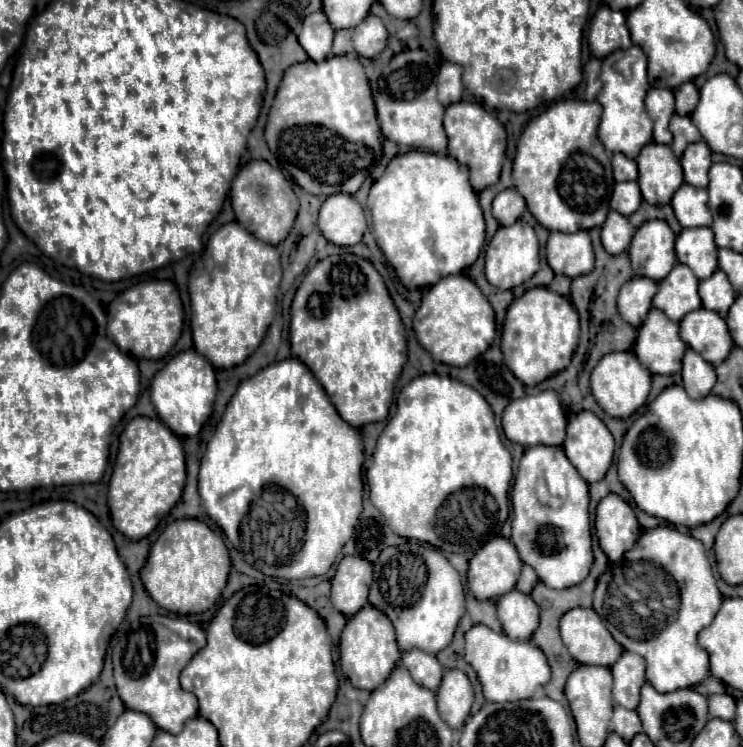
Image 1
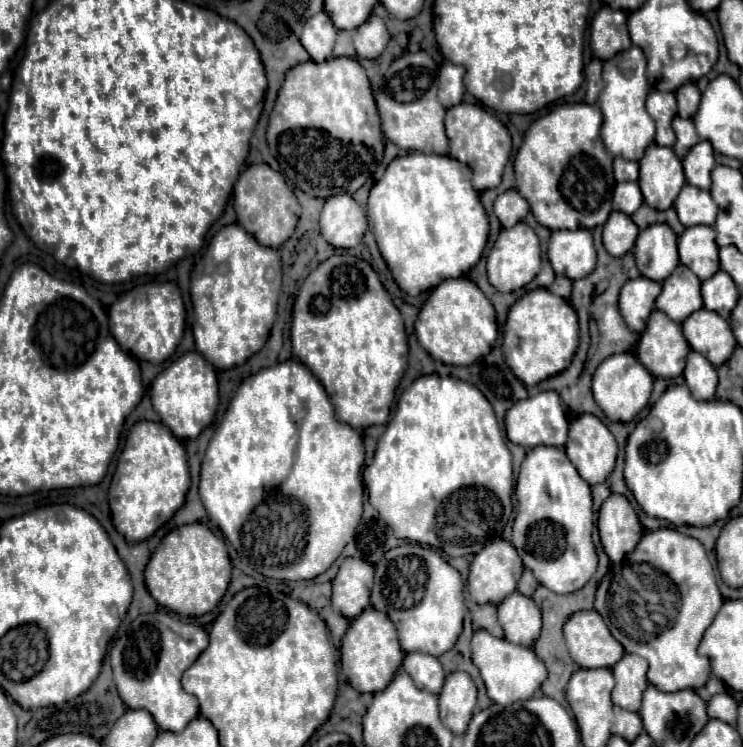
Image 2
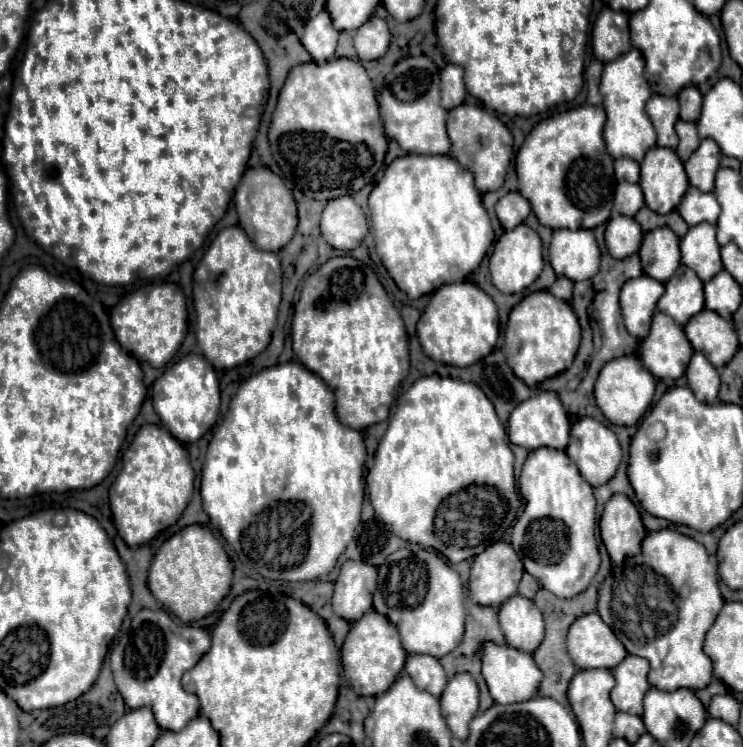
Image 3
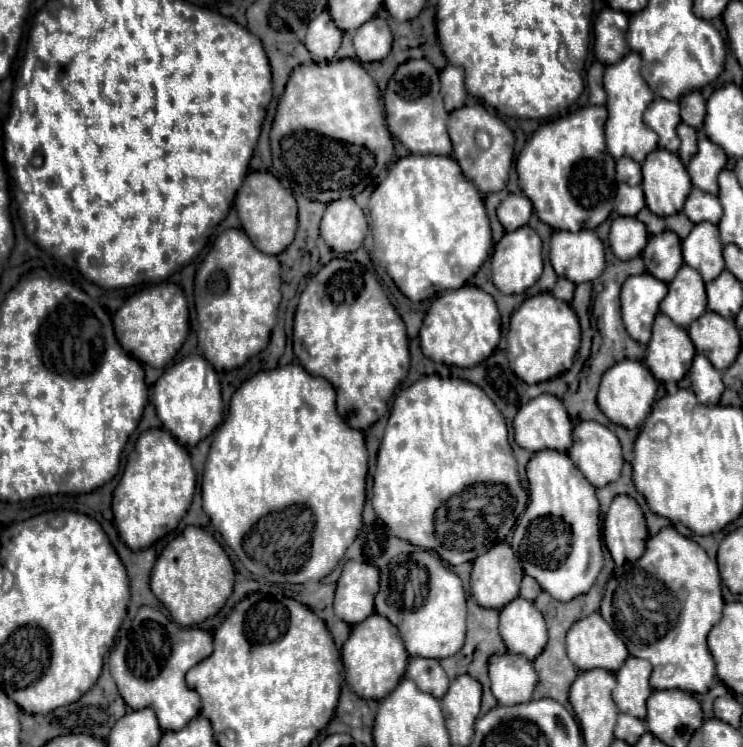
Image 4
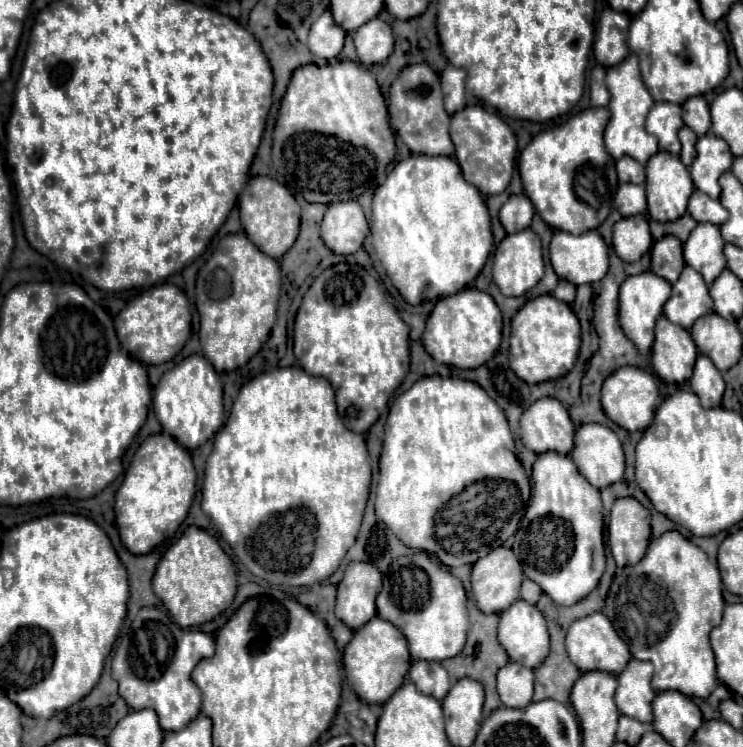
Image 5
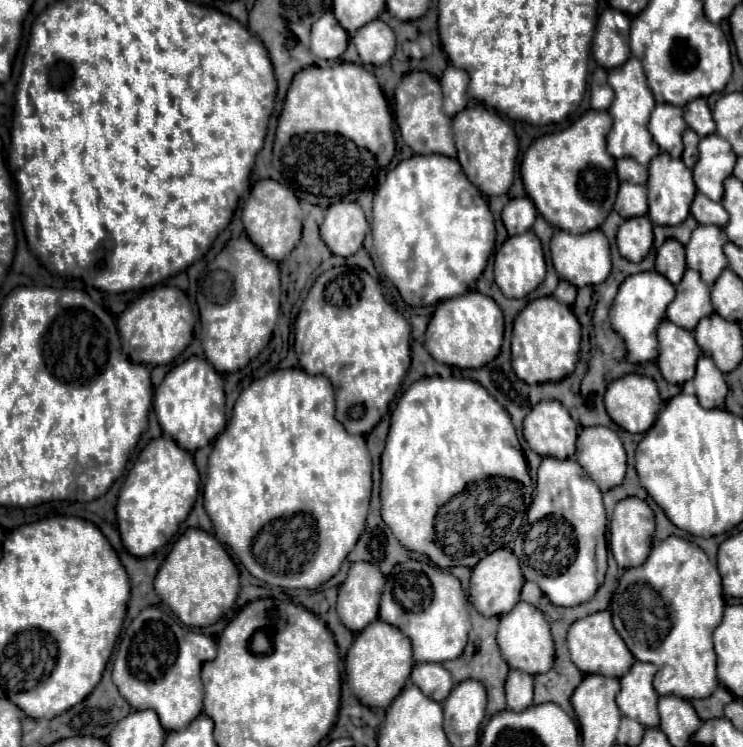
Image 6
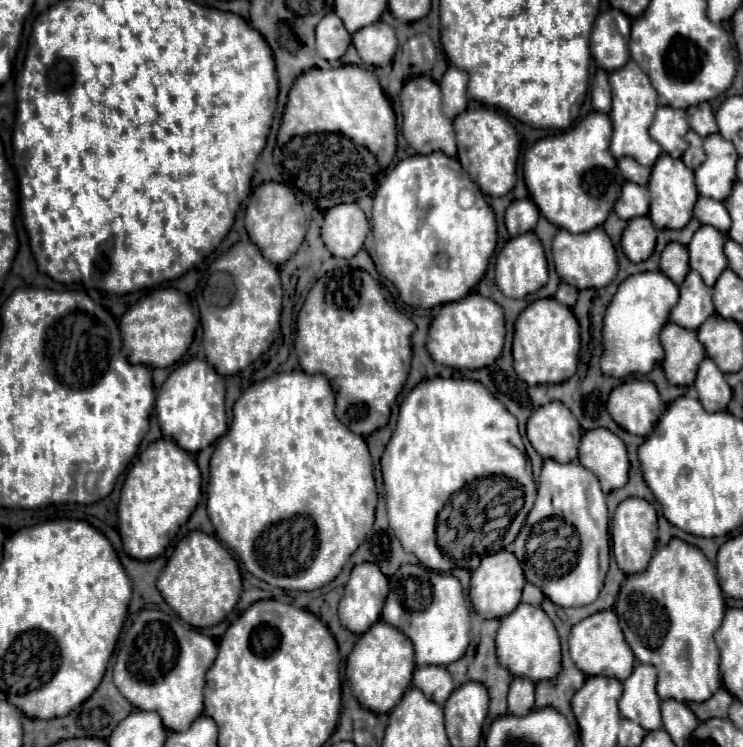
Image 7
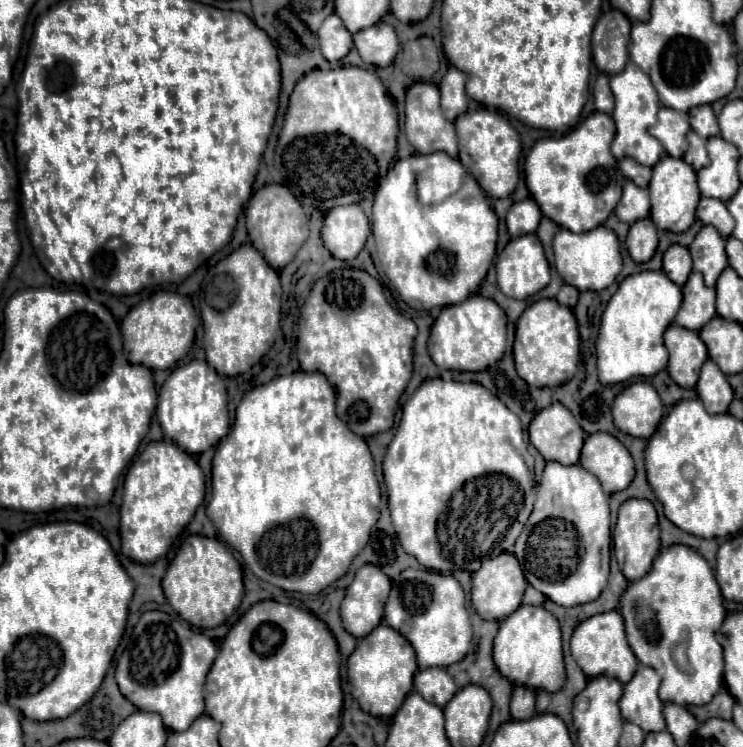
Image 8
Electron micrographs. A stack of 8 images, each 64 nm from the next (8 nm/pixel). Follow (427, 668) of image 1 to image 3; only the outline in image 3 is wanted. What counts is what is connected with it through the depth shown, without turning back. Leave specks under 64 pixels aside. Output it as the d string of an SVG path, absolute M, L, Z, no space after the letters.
M426 654L408 656L404 672L414 680L414 684L420 690L426 690L436 698L440 698L440 694L444 692L444 686L448 682L446 672L440 666L440 662L434 656L426 656Z

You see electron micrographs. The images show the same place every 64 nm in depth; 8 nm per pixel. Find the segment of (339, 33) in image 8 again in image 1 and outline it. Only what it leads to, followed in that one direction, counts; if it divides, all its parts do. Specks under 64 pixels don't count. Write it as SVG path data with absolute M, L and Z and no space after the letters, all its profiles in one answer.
M322 10L314 12L312 16L306 16L298 42L314 62L322 62L330 54L332 40L334 40L334 28L330 26Z

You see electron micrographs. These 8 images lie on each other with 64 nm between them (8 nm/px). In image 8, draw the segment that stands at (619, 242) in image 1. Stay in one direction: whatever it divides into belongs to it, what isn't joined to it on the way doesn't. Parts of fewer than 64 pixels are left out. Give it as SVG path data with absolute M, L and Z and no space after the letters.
M650 218L638 220L630 226L626 236L626 246L634 262L648 262L658 246L658 230Z

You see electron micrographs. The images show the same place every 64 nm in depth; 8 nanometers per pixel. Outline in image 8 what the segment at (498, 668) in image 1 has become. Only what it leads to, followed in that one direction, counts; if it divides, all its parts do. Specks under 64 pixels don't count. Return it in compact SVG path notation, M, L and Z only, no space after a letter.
M514 686L512 702L510 702L512 720L528 720L528 718L532 718L536 714L534 702L536 702L536 692L534 690L522 688L522 686Z

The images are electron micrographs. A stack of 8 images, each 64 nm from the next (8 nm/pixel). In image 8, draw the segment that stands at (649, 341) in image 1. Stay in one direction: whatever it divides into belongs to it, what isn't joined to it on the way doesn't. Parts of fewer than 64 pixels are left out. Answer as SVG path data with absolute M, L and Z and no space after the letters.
M678 324L668 326L664 342L670 352L668 360L670 378L682 388L694 388L700 376L700 368L708 360L706 344L700 340L698 332L680 328Z

